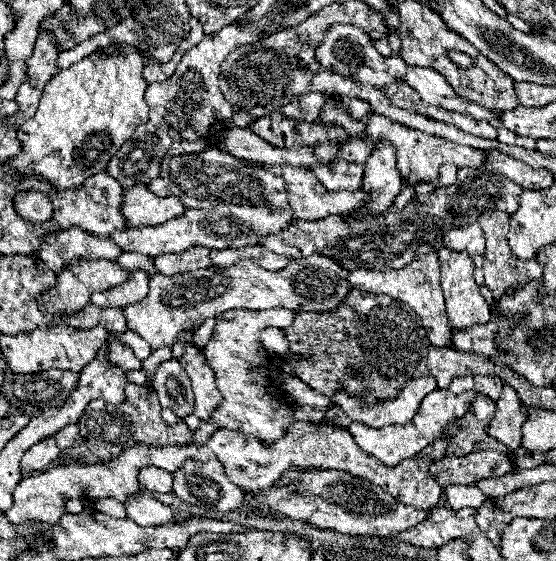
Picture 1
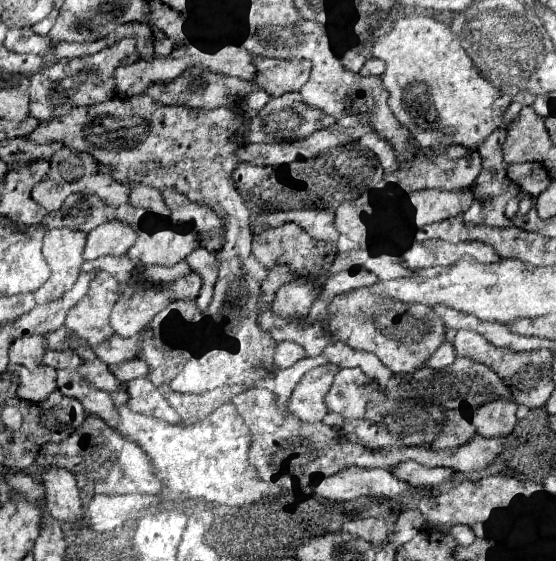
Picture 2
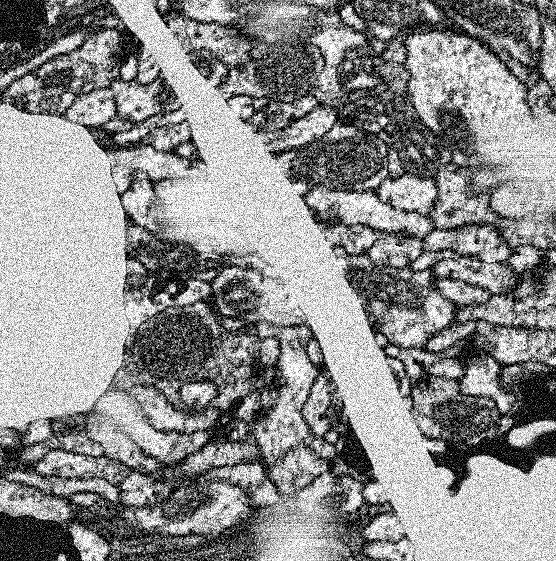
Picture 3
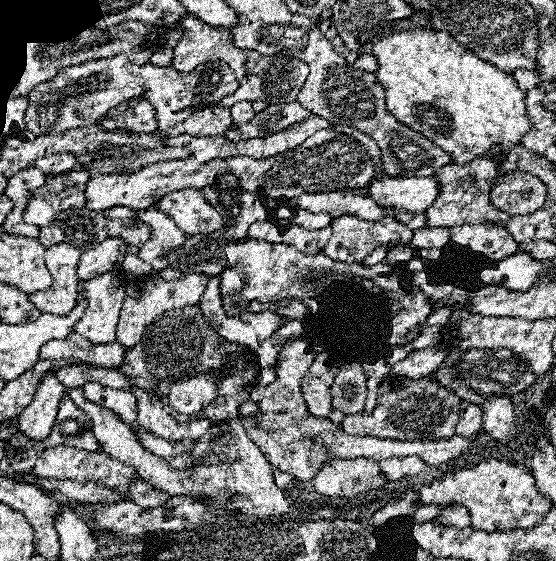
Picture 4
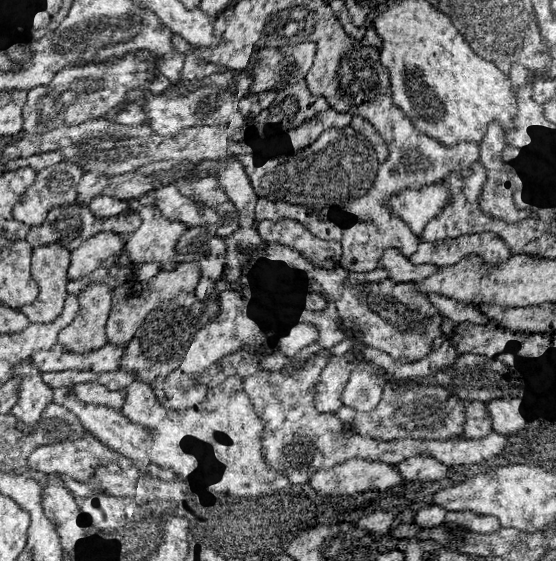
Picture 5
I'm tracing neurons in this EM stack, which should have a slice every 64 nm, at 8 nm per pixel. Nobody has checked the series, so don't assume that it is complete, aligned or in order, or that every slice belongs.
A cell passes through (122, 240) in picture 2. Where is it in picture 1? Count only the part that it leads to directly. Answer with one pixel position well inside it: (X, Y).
(472, 240)

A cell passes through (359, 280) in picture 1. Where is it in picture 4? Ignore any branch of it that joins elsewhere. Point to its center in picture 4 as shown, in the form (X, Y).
(144, 299)

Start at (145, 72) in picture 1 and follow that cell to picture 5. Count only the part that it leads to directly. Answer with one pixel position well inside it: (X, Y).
(372, 38)

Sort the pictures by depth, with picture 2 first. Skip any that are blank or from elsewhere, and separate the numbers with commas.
2, 5, 4, 3, 1

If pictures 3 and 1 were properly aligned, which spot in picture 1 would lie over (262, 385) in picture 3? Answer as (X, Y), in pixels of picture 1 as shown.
(287, 374)

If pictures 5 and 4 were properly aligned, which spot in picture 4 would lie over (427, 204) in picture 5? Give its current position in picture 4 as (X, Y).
(424, 193)

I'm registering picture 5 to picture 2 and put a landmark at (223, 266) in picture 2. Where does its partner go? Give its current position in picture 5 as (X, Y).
(229, 243)

